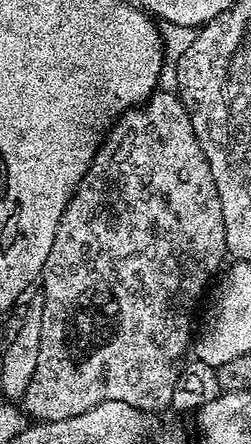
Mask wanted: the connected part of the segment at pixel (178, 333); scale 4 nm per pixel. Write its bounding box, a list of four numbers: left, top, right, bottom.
[22,89,227,423]

